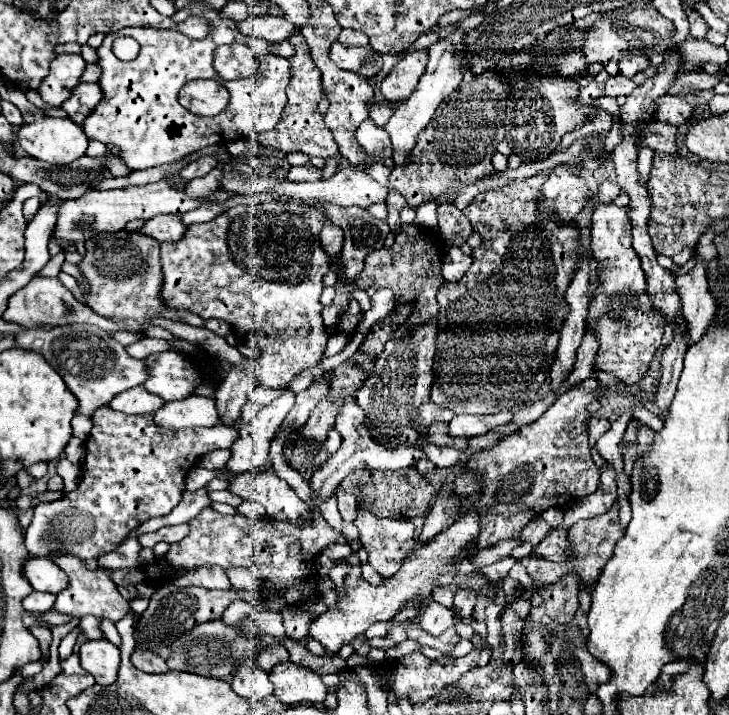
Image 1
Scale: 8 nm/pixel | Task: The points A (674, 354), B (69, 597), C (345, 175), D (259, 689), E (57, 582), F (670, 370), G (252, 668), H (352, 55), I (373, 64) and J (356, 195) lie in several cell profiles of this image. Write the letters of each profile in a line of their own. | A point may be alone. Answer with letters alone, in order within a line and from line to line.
A F
B
C J
D G
E
H I

